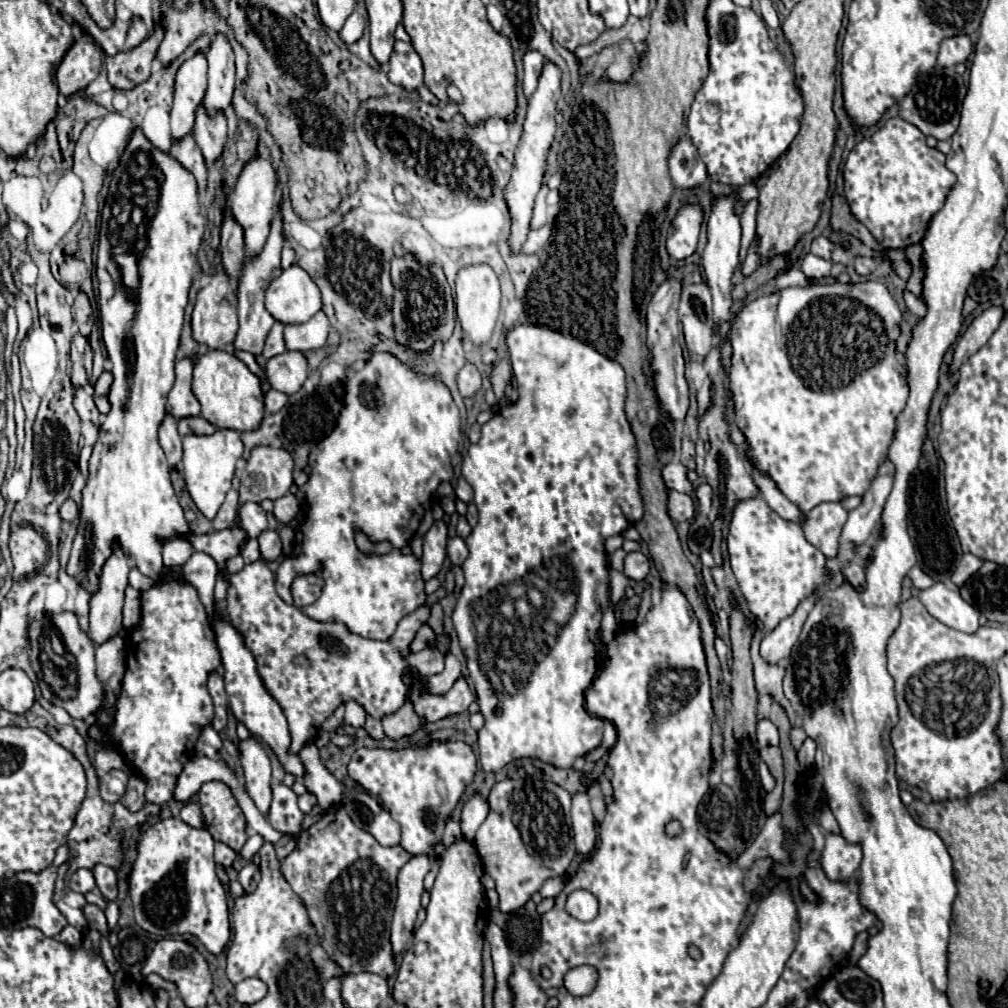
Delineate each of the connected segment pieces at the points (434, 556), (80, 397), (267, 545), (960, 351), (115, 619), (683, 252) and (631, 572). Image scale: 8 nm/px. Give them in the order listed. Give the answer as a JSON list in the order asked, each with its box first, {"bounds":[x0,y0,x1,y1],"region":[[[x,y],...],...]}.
[{"bounds":[421,520,447,580],"region":[[[437,520],[423,538],[423,556],[421,556],[423,580],[429,580],[439,574],[439,570],[445,564],[445,548],[447,548],[447,526],[443,520]]]},{"bounds":[73,386,99,420],"region":[[[83,386],[75,388],[75,392],[73,392],[73,406],[79,412],[81,420],[97,420],[97,416],[99,416],[99,410],[97,410],[97,406],[93,402],[93,396],[89,396]]]},{"bounds":[259,530,281,562],"region":[[[265,530],[259,538],[259,550],[261,550],[261,558],[265,562],[273,562],[281,556],[281,538],[275,530]]]},{"bounds":[951,306,1005,372],"region":[[[991,306],[987,308],[983,314],[979,314],[967,328],[967,332],[959,338],[957,348],[955,348],[955,356],[953,356],[953,366],[951,372],[955,372],[971,354],[975,354],[983,344],[987,344],[987,340],[991,338],[991,334],[999,328],[999,322],[1003,320],[1005,310],[1003,306]]]},{"bounds":[89,544,133,644],"region":[[[115,544],[111,556],[101,568],[99,592],[95,592],[89,600],[89,636],[95,644],[109,640],[123,630],[121,608],[131,566],[133,560],[123,552],[123,548],[119,548],[119,544]]]},{"bounds":[667,206,703,258],"region":[[[685,206],[673,220],[671,232],[667,236],[667,252],[673,258],[685,258],[695,252],[697,238],[699,238],[699,226],[703,220],[703,212],[697,206]]]},{"bounds":[623,552,649,582],"region":[[[629,552],[625,556],[623,572],[631,580],[637,580],[637,582],[643,580],[649,574],[649,560],[647,560],[647,556],[643,552]]]}]

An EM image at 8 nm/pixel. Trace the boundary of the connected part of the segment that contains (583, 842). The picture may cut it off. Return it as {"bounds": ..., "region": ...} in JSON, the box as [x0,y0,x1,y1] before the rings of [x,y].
{"bounds":[571,794,597,856],"region":[[[575,794],[573,796],[571,820],[573,820],[577,852],[581,856],[589,856],[595,850],[595,844],[597,844],[597,832],[595,829],[597,822],[593,818],[587,794]]]}

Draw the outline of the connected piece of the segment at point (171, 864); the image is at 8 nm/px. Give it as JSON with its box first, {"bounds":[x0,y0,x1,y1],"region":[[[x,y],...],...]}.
{"bounds":[129,818,231,954],"region":[[[179,818],[155,822],[139,842],[139,854],[129,878],[135,922],[163,938],[169,934],[193,934],[211,954],[225,950],[231,936],[227,892],[215,874],[213,838],[207,828],[191,828]]]}

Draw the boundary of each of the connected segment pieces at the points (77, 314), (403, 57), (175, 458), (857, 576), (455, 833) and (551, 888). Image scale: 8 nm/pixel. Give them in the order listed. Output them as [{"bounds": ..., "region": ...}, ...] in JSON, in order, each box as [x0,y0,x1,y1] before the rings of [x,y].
[{"bounds":[73,292,93,336],"region":[[[79,292],[75,298],[75,304],[73,304],[73,320],[79,326],[79,334],[83,334],[83,336],[89,336],[89,332],[91,332],[91,326],[93,326],[91,314],[93,312],[91,312],[91,304],[89,304],[87,294]]]},{"bounds":[389,42,423,90],"region":[[[395,42],[389,60],[389,80],[391,84],[403,86],[405,90],[415,90],[423,84],[423,64],[411,42]]]},{"bounds":[159,414,183,468],"region":[[[165,414],[163,424],[159,426],[159,444],[167,456],[169,468],[177,468],[181,462],[183,446],[181,446],[181,436],[177,434],[177,420],[171,414]]]},{"bounds":[843,564,865,590],"region":[[[849,564],[845,570],[843,570],[843,576],[857,588],[861,590],[865,586],[865,570],[861,564]]]},{"bounds":[442,820,463,847],"region":[[[448,820],[445,830],[444,830],[444,835],[442,837],[443,844],[446,847],[449,847],[453,842],[456,840],[459,840],[463,837],[462,832],[461,832],[461,827],[459,821],[455,820]]]},{"bounds":[541,876,565,898],"region":[[[557,876],[557,878],[549,878],[545,884],[543,884],[543,890],[541,890],[541,896],[547,898],[547,896],[557,896],[565,886],[565,878],[563,876]]]}]

